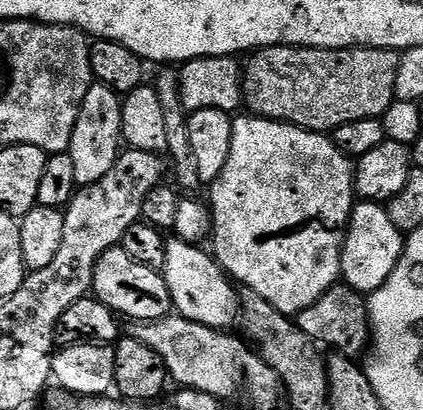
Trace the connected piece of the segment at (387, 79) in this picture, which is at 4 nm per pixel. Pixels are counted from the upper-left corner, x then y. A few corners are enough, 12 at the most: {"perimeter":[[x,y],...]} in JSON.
{"perimeter":[[390,48],[258,49],[245,104],[334,133],[395,103]]}

